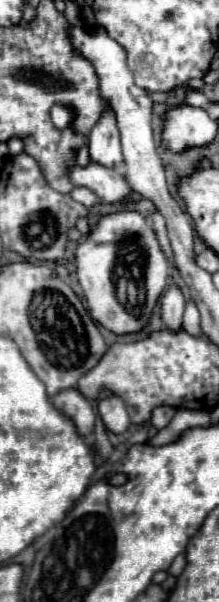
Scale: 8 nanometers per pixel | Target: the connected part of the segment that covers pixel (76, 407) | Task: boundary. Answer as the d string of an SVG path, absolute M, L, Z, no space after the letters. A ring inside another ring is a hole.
M75 388L59 392L57 396L51 398L51 404L65 414L67 418L71 418L75 422L75 428L79 430L79 434L83 438L87 438L93 432L93 424L95 424L95 412L91 402Z

